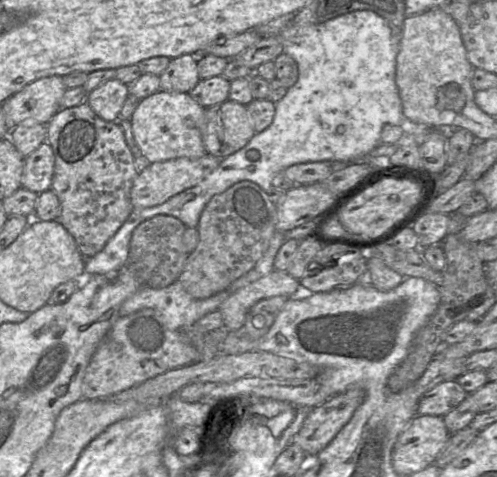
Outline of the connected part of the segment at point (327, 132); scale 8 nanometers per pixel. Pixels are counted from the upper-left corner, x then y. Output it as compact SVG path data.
M357 10L320 24L288 26L289 17L290 15L284 15L252 29L263 37L280 36L283 53L290 55L298 65L298 80L275 104L276 112L270 126L262 132L256 132L243 148L223 158L218 167L194 187L176 194L163 204L133 208L130 216L107 241L103 249L94 256L85 258L85 278L117 273L125 267L132 232L145 220L156 215L169 215L179 219L186 227L196 228L200 215L211 198L238 182L245 180L254 182L266 192L271 189L272 179L276 174L295 164L319 161L361 162L362 158L381 143L381 131L386 124L399 125L407 129L413 126L403 114L396 84L399 40L383 17L371 10Z

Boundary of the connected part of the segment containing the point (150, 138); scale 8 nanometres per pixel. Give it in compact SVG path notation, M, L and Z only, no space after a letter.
M158 92L142 99L131 117L136 146L150 163L187 157L196 159L207 152L202 140L201 127L206 108L189 93Z

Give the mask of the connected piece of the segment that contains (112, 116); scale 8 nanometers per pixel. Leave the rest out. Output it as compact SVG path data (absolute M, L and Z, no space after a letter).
M114 78L90 91L86 102L100 118L115 122L128 95L128 86Z

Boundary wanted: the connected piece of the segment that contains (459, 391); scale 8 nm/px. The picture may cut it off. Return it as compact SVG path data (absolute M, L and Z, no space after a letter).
M456 380L443 381L420 398L417 414L443 417L456 408L467 395Z

